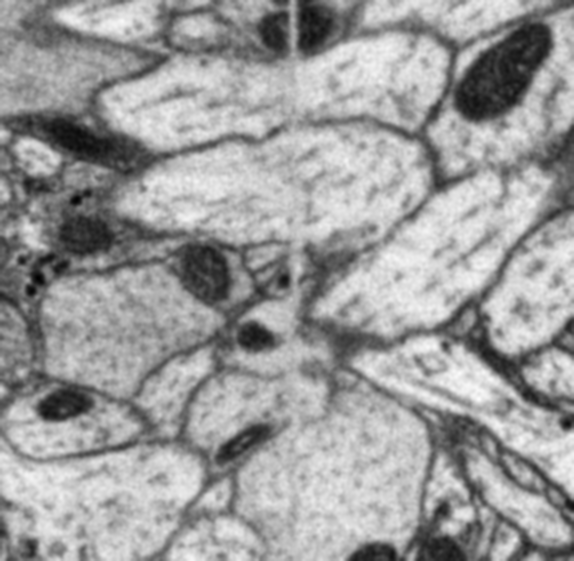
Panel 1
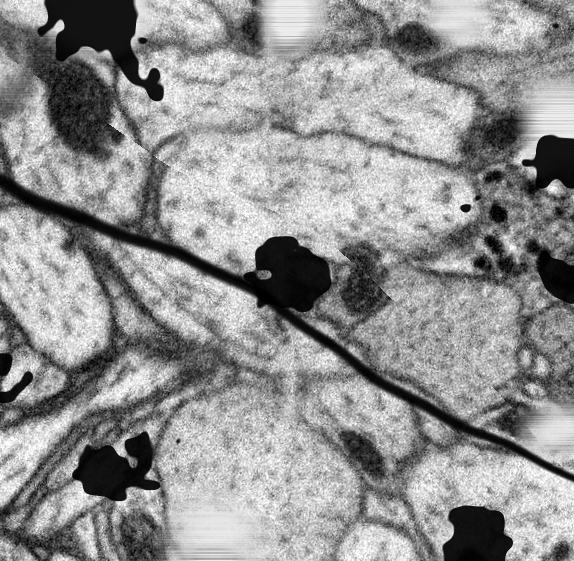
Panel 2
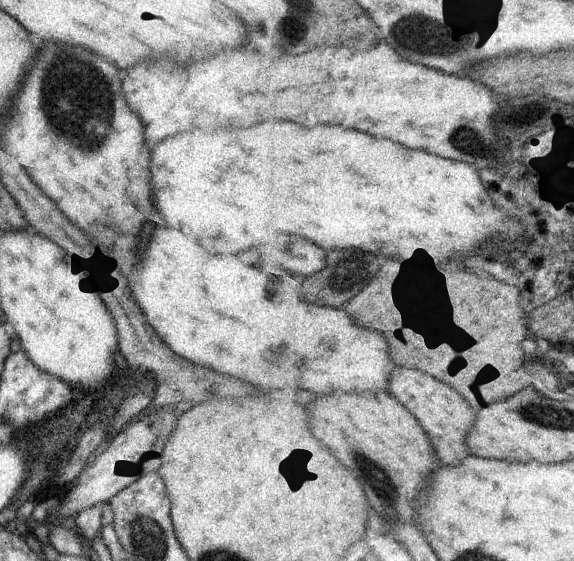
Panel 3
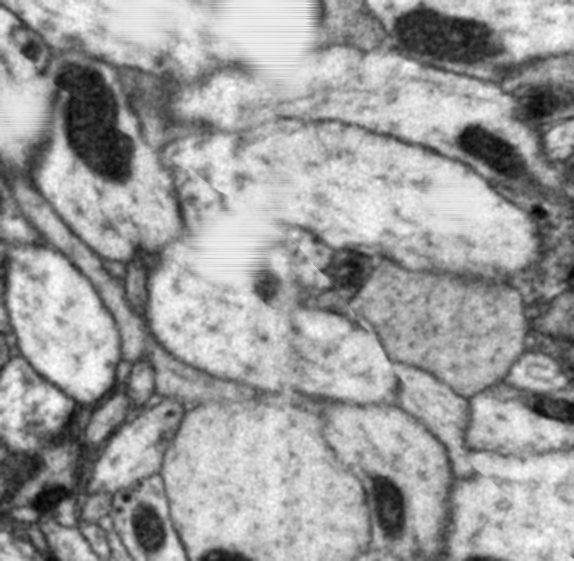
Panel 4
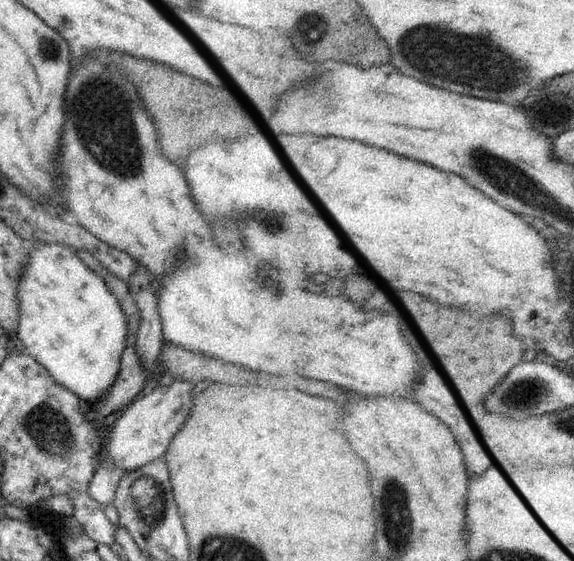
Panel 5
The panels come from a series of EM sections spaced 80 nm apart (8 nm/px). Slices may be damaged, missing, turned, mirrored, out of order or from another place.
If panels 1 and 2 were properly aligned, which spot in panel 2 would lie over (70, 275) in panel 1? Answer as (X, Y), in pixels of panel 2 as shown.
(491, 278)

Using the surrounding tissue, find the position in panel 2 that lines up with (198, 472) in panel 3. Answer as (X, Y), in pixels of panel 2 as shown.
(197, 470)

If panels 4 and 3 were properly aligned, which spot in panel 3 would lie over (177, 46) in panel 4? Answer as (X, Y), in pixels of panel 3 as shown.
(175, 49)

